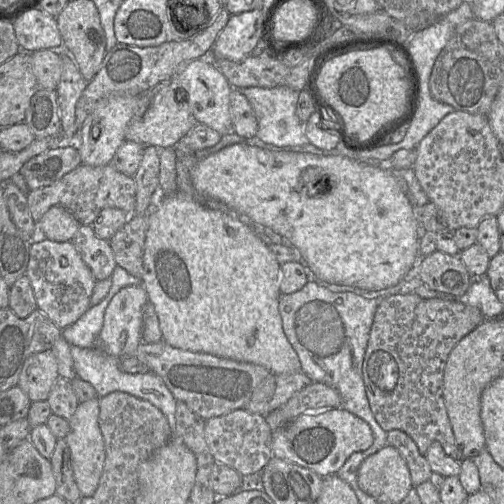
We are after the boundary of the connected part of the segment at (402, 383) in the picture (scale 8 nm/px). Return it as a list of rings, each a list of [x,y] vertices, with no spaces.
[[[415,293],[390,295],[380,301],[369,334],[362,373],[371,411],[384,431],[405,432],[423,456],[430,444],[438,441],[451,458],[459,463],[465,459],[456,444],[444,402],[444,369],[452,349],[484,320],[484,315],[476,307],[458,301],[422,298]]]

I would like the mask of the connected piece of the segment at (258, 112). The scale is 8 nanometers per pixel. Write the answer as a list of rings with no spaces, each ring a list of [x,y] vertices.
[[[287,86],[274,88],[246,87],[240,89],[251,104],[257,122],[256,136],[265,143],[276,146],[299,146],[310,143],[304,133],[304,124],[296,115],[296,105],[300,91]]]

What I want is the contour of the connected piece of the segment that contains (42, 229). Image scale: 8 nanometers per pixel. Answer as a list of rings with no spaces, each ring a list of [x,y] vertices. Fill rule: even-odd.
[[[63,206],[51,207],[37,222],[38,233],[56,242],[72,241],[80,225],[73,214]]]

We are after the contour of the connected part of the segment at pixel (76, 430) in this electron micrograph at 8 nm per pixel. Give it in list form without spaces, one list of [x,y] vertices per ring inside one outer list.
[[[97,397],[80,403],[68,420],[69,431],[65,442],[70,449],[72,471],[82,497],[89,497],[95,493],[104,468],[106,454],[103,435],[99,427],[99,412],[99,397]]]

